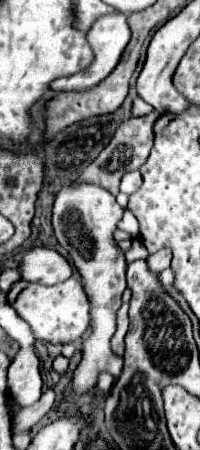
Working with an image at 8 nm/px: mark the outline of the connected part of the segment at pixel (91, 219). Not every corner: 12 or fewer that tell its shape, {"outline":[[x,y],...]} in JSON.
{"outline":[[94,184],[56,194],[52,226],[90,298],[92,330],[72,390],[102,370],[126,290],[124,252],[112,238],[122,208]]}

